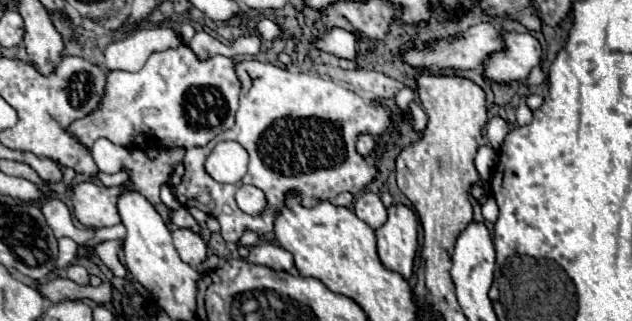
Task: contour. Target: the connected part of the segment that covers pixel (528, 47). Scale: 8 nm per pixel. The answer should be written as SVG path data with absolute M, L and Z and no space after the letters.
M503 32L503 42L505 48L499 50L497 54L491 54L485 62L483 62L483 76L497 82L497 84L509 84L509 82L523 82L533 66L539 66L541 62L541 44L535 36L531 36L529 32L525 34L517 34L517 32Z

